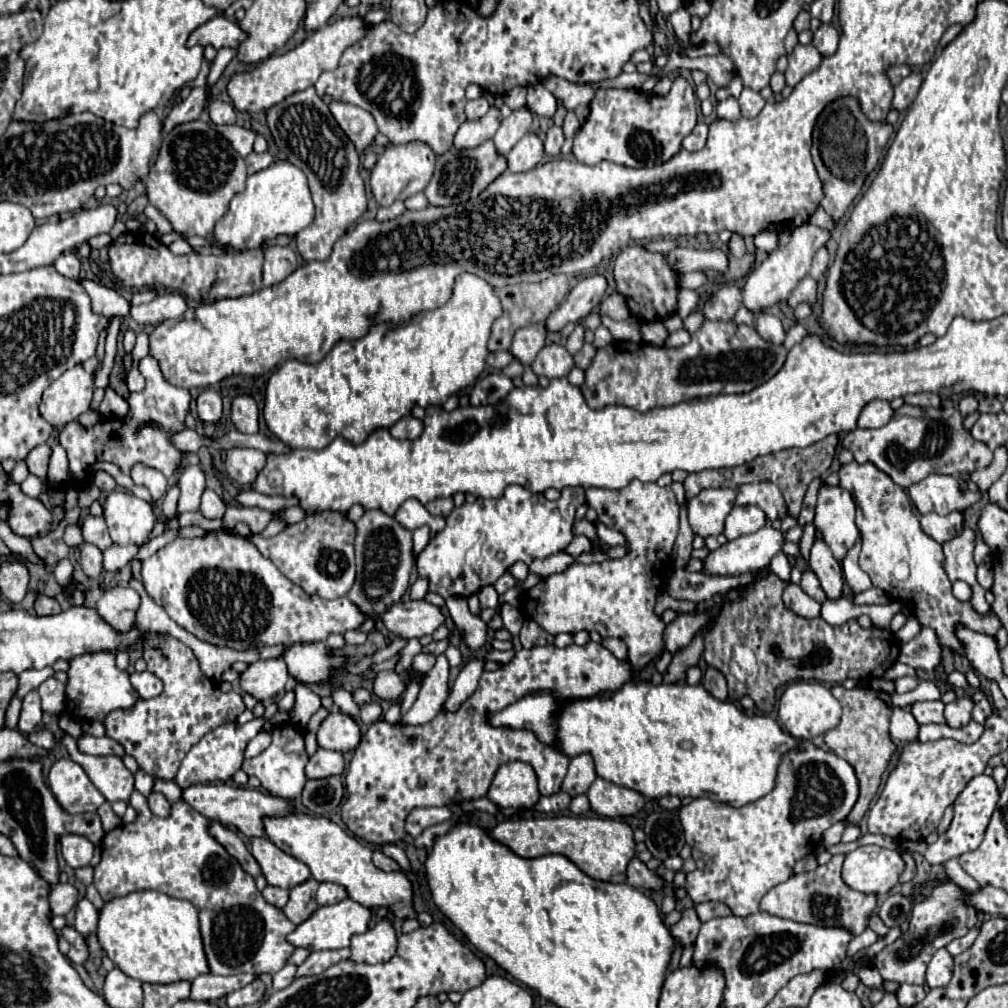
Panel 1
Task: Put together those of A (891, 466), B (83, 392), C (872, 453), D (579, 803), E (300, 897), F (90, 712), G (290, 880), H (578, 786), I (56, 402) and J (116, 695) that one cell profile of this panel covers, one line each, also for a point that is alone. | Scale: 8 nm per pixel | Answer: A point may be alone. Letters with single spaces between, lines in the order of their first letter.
A C
B I
D
E
F J
G
H

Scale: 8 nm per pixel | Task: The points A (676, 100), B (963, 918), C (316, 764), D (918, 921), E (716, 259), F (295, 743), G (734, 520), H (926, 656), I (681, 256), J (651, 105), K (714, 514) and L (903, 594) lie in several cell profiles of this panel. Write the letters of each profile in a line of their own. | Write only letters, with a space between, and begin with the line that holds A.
A J
B D
C
E I
F
G
H
K
L

